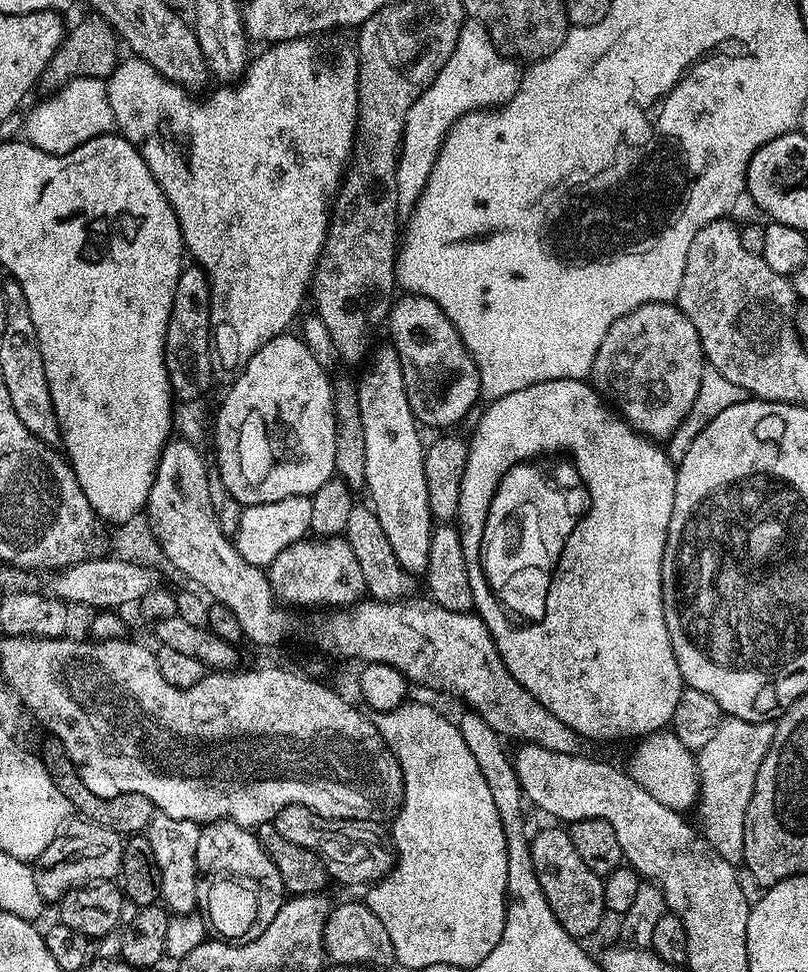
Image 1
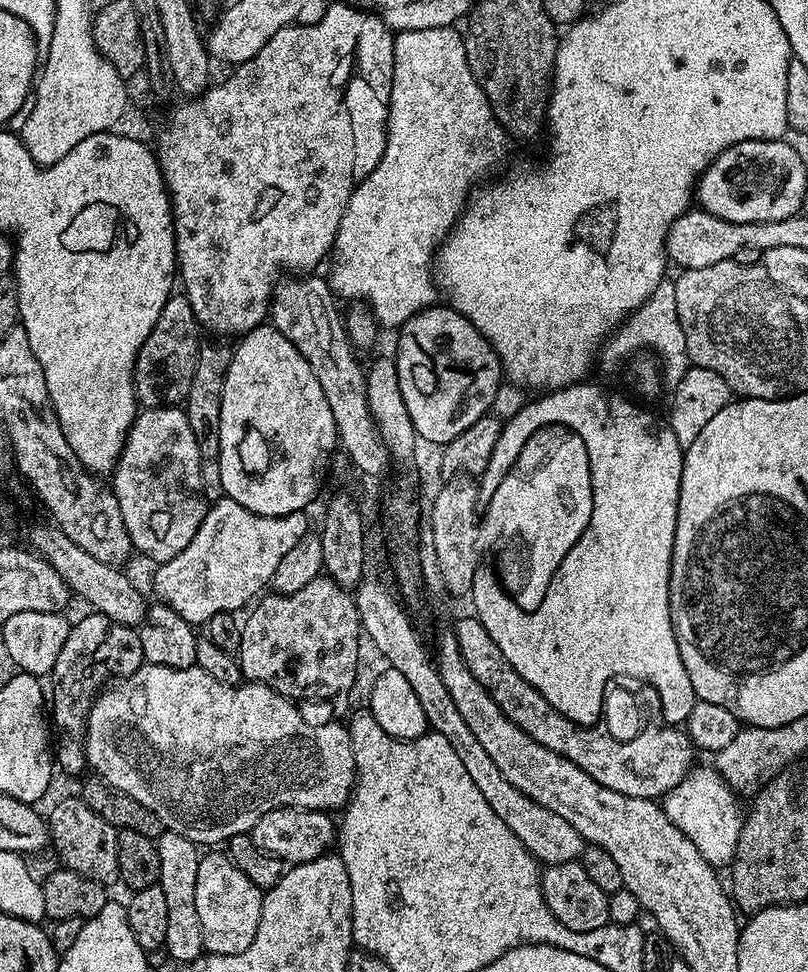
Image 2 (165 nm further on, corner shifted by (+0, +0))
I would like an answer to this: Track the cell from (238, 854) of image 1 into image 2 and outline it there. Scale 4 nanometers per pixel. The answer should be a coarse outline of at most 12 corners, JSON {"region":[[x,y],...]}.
{"region":[[220,850],[201,855],[194,906],[205,953],[261,935],[264,892]]}

